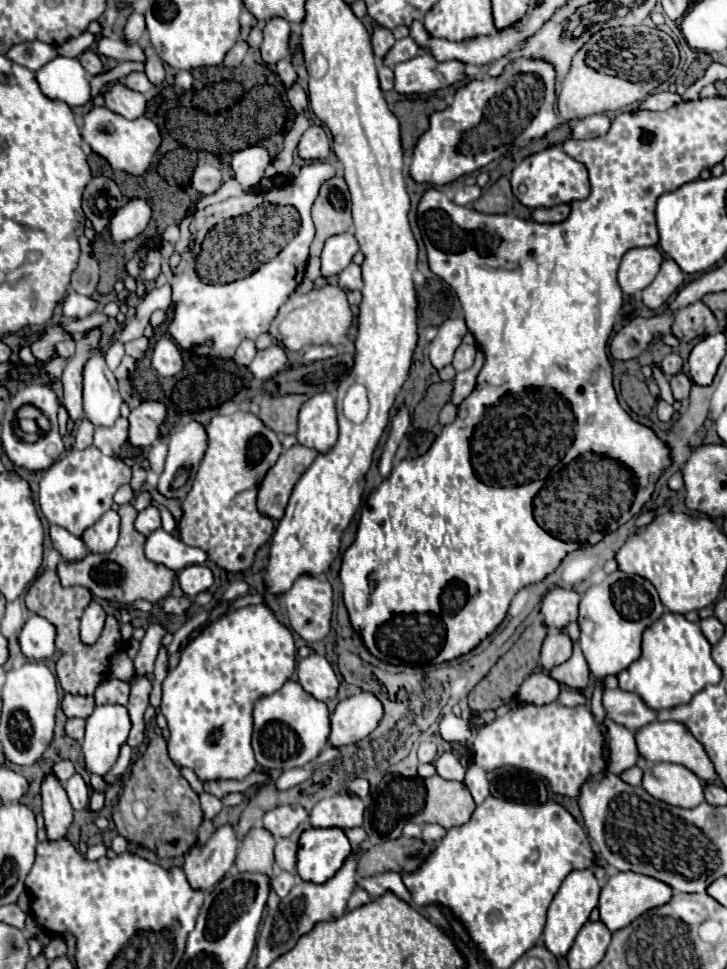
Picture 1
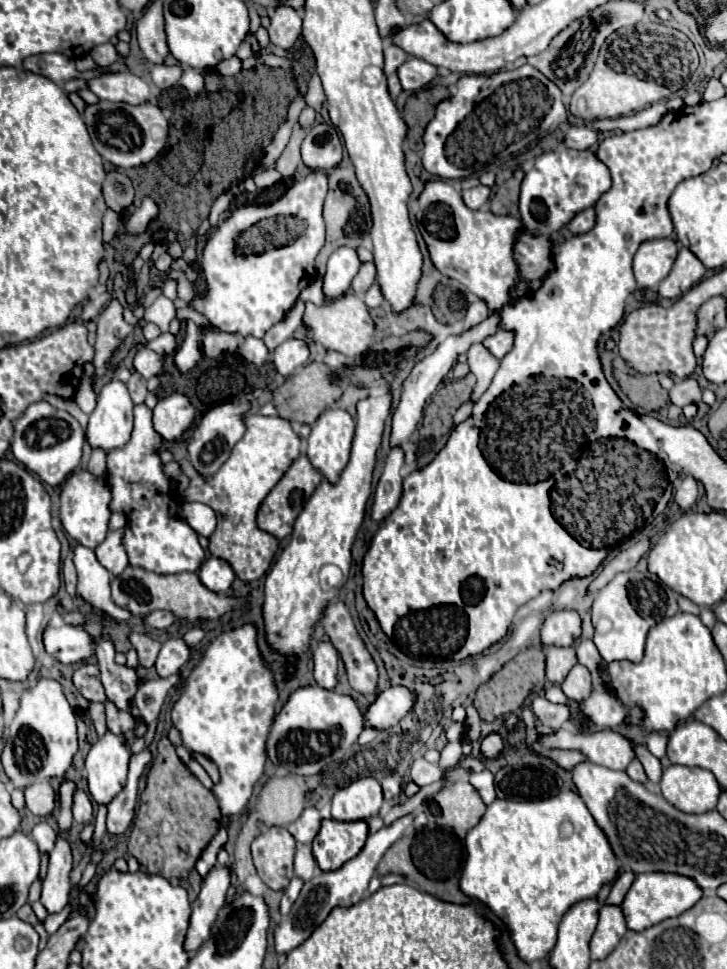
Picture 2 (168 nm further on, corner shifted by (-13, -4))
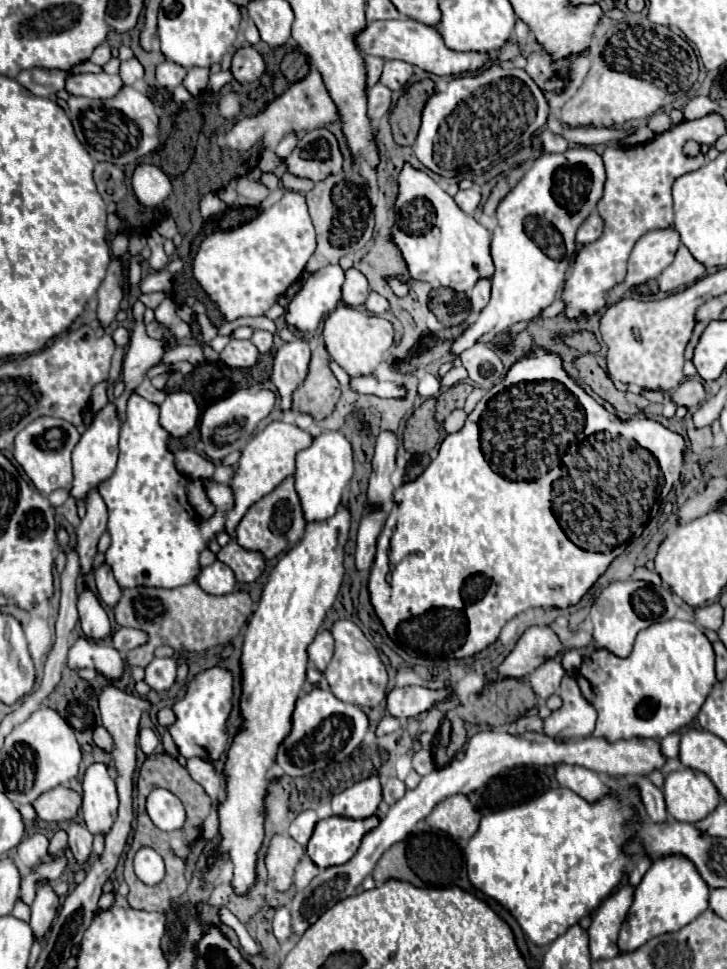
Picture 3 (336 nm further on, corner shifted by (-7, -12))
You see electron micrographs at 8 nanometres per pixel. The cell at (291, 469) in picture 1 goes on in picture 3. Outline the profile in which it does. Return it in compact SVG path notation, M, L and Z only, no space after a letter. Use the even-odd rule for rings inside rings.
M289 476L271 494L263 496L247 510L247 514L241 518L235 530L235 540L241 548L249 552L259 552L263 554L263 558L275 558L281 552L295 546L295 542L303 538L303 530L305 530L305 518L301 512L299 496L295 492L295 478Z

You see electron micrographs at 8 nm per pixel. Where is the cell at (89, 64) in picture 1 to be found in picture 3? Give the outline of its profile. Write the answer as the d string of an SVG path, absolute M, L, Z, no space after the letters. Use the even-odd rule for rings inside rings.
M105 42L99 44L99 46L93 50L93 54L91 54L91 62L93 62L93 64L99 64L99 66L103 66L109 58L111 58L111 48L109 48Z

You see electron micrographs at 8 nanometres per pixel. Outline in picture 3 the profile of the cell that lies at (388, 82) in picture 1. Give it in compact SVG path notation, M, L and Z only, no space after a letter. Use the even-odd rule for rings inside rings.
M377 82L369 92L367 92L367 116L377 122L391 106L391 90Z

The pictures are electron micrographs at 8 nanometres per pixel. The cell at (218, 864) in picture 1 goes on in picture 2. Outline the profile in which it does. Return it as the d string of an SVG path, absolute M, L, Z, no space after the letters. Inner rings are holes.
M213 866L209 874L203 878L201 892L193 902L193 914L187 930L187 940L185 940L185 948L189 952L197 950L209 938L211 924L215 922L219 908L225 904L229 886L231 886L229 866Z

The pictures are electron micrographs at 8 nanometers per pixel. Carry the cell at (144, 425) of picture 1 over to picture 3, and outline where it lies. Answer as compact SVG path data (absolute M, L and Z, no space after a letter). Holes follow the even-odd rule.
M177 390L167 394L165 402L161 404L161 426L175 438L185 436L195 428L199 420L199 406L191 392Z

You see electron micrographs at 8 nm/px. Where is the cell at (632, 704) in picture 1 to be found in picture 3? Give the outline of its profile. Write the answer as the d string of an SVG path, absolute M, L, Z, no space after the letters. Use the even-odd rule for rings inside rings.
M569 674L563 676L559 696L563 700L563 706L555 712L551 712L549 718L543 720L543 734L559 740L569 738L585 738L593 732L597 712L595 708L581 696L577 680Z

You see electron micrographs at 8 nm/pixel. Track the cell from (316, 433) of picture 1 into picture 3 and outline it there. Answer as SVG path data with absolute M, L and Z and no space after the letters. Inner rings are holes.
M325 432L315 436L313 444L297 454L295 488L303 506L305 522L321 522L331 518L343 500L343 492L353 476L353 454L351 444L341 432Z

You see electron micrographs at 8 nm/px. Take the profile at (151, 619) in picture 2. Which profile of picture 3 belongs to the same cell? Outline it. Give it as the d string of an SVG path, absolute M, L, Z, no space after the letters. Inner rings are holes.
M119 628L113 634L113 648L119 650L121 654L125 654L145 642L147 642L147 634L141 630L135 630L135 628Z

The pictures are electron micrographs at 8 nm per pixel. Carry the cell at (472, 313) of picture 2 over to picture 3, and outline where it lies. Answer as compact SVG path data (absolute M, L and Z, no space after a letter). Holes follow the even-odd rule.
M479 278L479 282L473 286L471 292L471 304L475 312L481 312L487 302L489 302L489 290L491 290L491 280L489 278Z

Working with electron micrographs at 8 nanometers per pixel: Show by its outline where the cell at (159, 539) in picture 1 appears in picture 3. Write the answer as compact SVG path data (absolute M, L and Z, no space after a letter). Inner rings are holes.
M133 394L127 402L127 420L121 426L121 434L119 434L119 462L117 462L115 474L109 480L101 482L101 486L99 486L99 494L103 496L107 510L109 510L107 530L111 534L111 546L105 556L107 556L107 564L111 566L111 570L115 574L115 580L121 588L135 588L135 586L177 588L177 586L195 582L201 572L201 566L199 566L201 550L205 550L207 544L211 540L215 540L215 536L219 532L225 530L225 516L231 510L231 506L235 506L231 488L227 484L213 482L211 478L203 478L205 494L215 506L215 514L209 520L197 516L197 512L193 510L189 500L167 500L165 494L163 494L163 500L159 500L159 492L153 492L157 498L151 498L151 490L147 490L147 486L149 484L159 486L159 482L149 482L149 480L137 482L137 470L155 470L155 474L159 474L157 470L169 470L167 474L179 474L179 472L173 472L173 470L177 470L175 456L169 452L167 442L169 442L169 434L167 434L167 430L163 430L163 426L159 426L159 406L145 400L139 394Z

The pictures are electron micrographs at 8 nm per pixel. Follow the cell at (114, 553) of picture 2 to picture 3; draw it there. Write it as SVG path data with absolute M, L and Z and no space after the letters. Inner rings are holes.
M103 564L103 566L99 566L95 570L95 582L97 582L99 600L109 608L117 606L117 602L121 598L121 588L119 588L117 580L113 578L113 572L111 572L111 568L107 564Z

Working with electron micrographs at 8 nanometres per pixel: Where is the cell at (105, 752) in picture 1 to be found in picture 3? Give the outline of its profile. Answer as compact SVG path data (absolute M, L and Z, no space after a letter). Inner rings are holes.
M91 764L83 778L83 818L91 834L107 834L117 816L117 788L105 764Z

